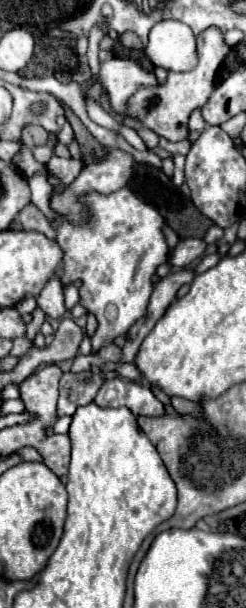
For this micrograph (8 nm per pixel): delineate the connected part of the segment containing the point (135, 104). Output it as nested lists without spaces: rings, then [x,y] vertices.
[[[206,29],[206,33],[200,33],[196,39],[196,53],[198,63],[190,71],[170,71],[168,79],[164,83],[158,83],[154,87],[140,87],[126,103],[126,109],[122,111],[124,117],[138,119],[146,129],[154,131],[158,137],[164,137],[166,141],[182,141],[188,137],[188,119],[194,109],[200,109],[206,105],[210,93],[214,91],[214,75],[226,57],[230,49],[222,41],[222,33],[218,29]]]

